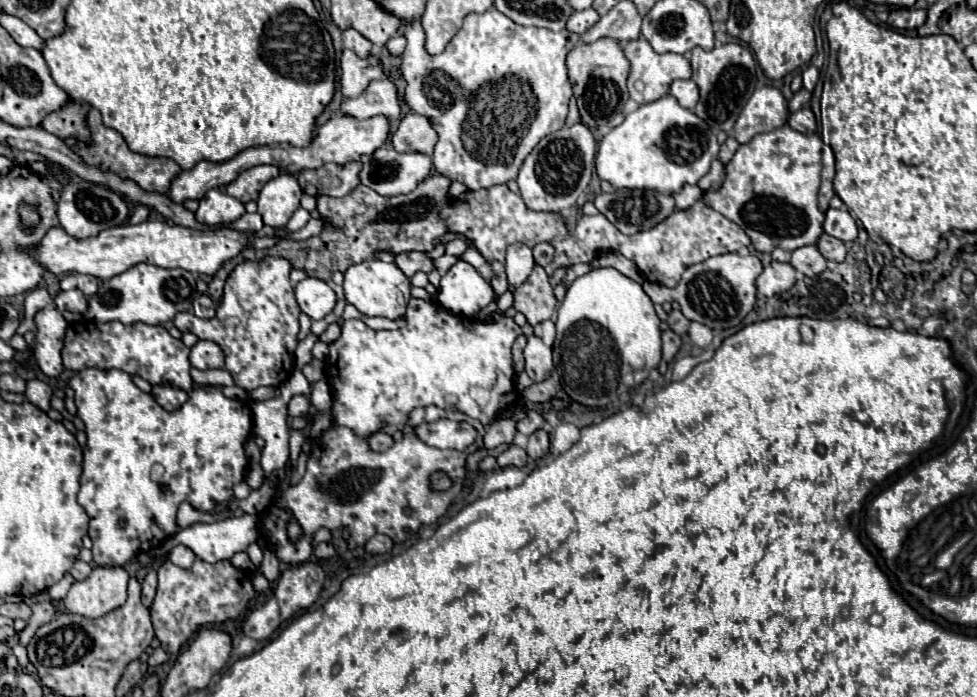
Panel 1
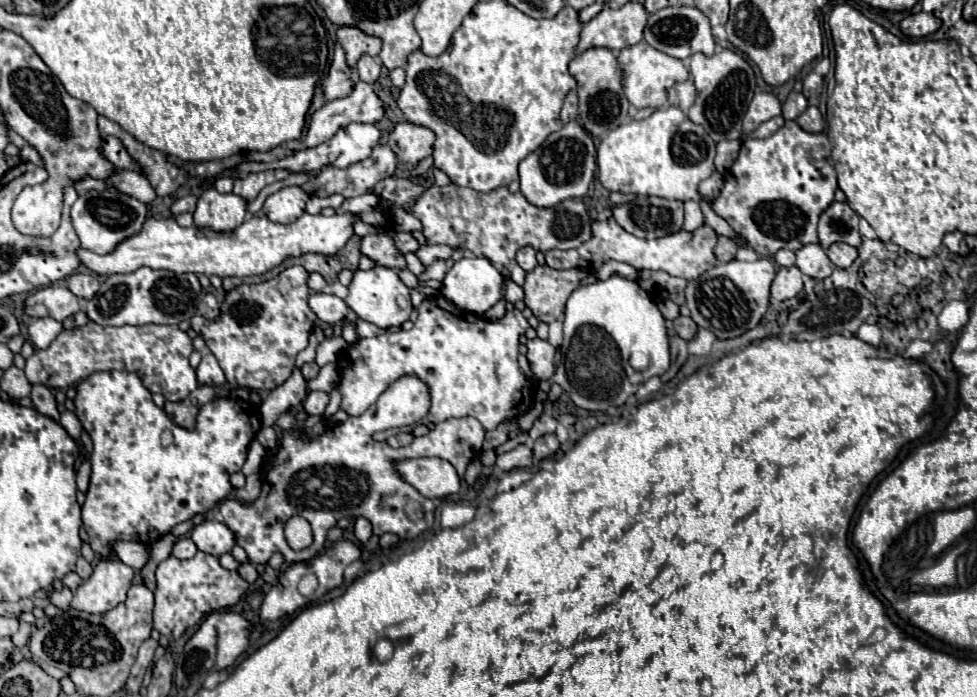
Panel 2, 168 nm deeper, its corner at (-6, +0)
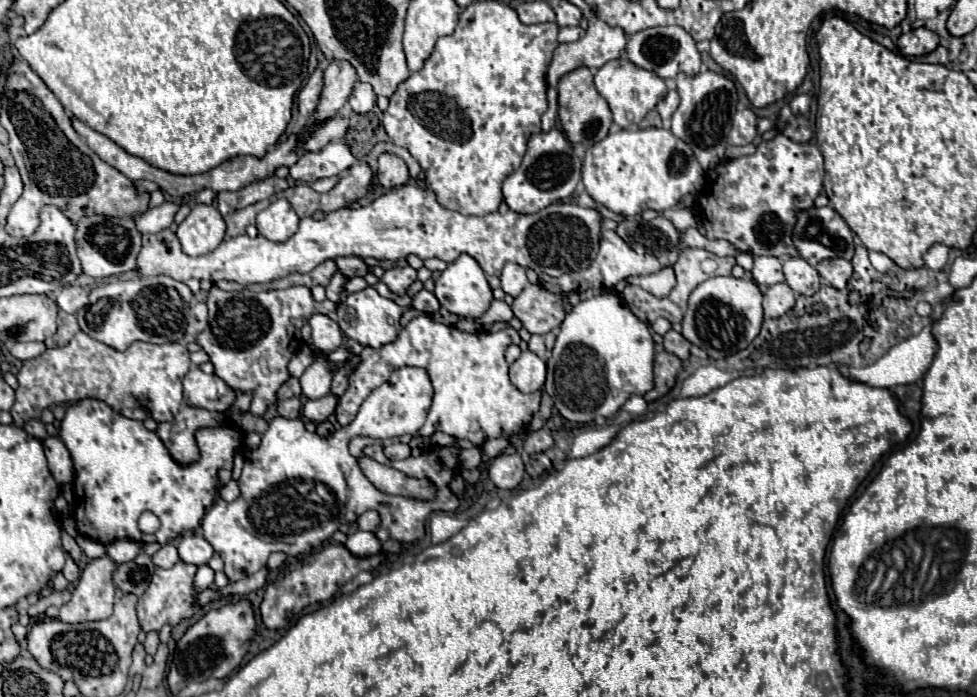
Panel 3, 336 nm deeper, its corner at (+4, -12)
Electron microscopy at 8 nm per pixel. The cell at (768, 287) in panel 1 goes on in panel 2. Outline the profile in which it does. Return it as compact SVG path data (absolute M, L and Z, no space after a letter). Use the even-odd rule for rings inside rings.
M780 266L772 282L772 300L782 302L794 298L798 290L802 290L802 272L796 266Z

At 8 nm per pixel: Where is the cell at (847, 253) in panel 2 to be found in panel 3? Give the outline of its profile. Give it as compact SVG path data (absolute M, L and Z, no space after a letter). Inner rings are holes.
M832 258L832 260L822 260L816 266L818 274L826 284L830 284L836 290L844 290L850 276L852 276L852 264L844 258Z

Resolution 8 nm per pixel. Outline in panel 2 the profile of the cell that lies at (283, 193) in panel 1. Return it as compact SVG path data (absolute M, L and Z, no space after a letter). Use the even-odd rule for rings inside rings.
M286 186L274 194L270 194L264 202L262 212L278 224L290 224L304 214L308 194L300 186Z

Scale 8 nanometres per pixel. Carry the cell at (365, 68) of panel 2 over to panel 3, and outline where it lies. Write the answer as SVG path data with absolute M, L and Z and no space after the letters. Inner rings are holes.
M356 82L348 102L350 102L350 106L352 106L352 110L354 110L356 114L364 116L364 114L368 114L368 112L374 108L374 104L376 104L376 96L374 96L374 90L370 88L370 84Z

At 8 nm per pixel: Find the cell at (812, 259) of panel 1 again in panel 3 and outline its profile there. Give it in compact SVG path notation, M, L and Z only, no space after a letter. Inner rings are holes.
M788 258L784 262L784 274L786 274L786 284L802 296L816 294L822 284L816 268L812 268L802 258Z

